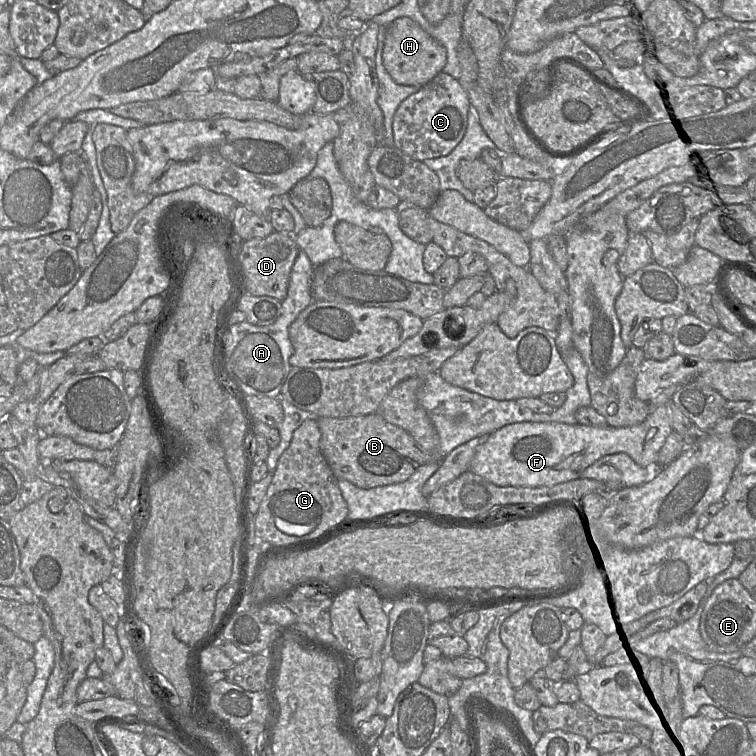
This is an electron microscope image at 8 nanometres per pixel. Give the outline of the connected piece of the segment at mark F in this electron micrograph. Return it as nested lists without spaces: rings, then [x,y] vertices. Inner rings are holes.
[[[665,405],[651,411],[642,423],[629,427],[518,422],[489,434],[477,449],[469,470],[500,487],[554,486],[581,478],[586,468],[610,454],[626,453],[642,467],[657,463],[659,451],[672,431]]]

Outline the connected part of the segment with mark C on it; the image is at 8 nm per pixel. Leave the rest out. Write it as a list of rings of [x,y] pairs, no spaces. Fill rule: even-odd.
[[[440,72],[399,105],[392,123],[394,146],[418,161],[446,156],[462,140],[469,111],[470,101],[459,80]]]

